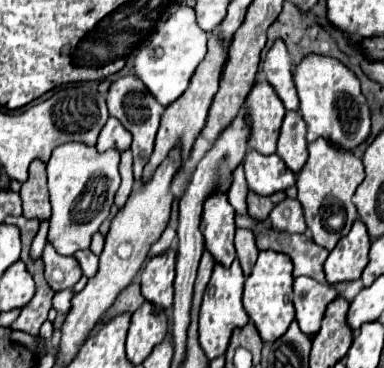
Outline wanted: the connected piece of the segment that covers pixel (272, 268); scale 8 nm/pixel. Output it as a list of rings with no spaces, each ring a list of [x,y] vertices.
[[[262,250],[258,262],[252,268],[252,274],[244,284],[244,308],[250,320],[256,324],[264,342],[278,340],[294,320],[292,304],[292,262],[286,254],[274,250]]]

